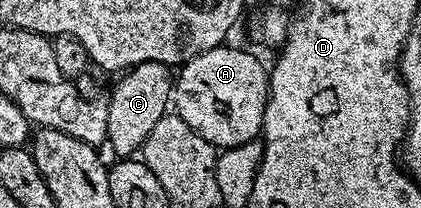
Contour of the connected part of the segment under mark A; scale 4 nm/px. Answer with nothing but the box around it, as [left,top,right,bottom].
[175,45,269,149]

